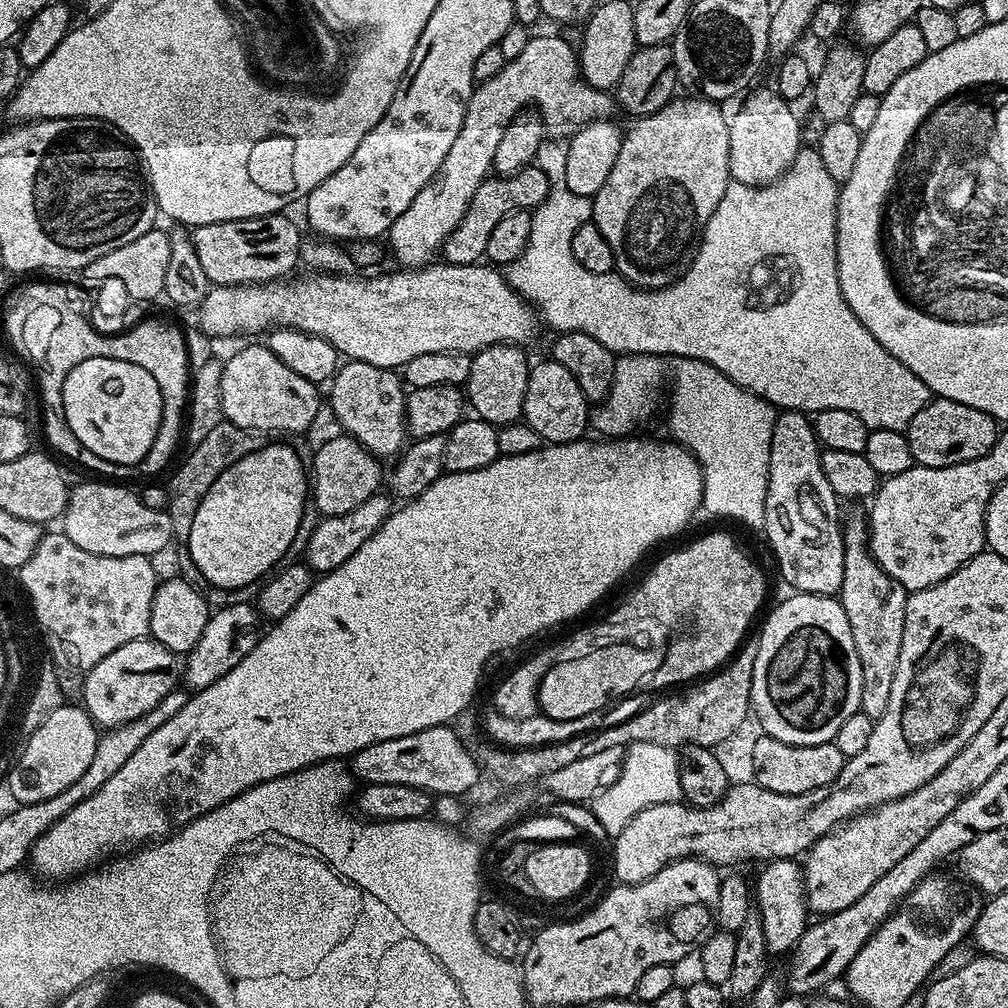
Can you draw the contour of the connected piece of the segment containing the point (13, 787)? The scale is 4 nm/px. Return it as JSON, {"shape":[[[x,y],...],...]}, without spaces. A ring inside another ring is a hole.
{"shape":[[[65,702],[38,726],[38,730],[27,733],[26,739],[20,757],[15,757],[8,772],[12,772],[8,776],[8,788],[17,805],[46,802],[54,798],[54,794],[62,794],[66,786],[78,782],[94,759],[98,726],[79,703]]]}

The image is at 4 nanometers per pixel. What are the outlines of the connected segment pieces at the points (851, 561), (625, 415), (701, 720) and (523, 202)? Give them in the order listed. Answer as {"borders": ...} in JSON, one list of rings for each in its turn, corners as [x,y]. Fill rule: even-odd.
{"borders":[[[[863,519],[852,520],[842,528],[844,534],[844,573],[838,599],[846,610],[850,634],[854,634],[854,650],[862,662],[862,698],[860,711],[873,722],[886,714],[890,689],[894,686],[894,670],[898,670],[898,654],[902,654],[902,626],[906,622],[909,593],[898,581],[878,566],[868,545],[868,525]]],[[[634,354],[620,356],[614,366],[614,382],[610,382],[610,394],[599,401],[590,412],[590,428],[604,438],[624,438],[635,433],[643,420],[652,416],[656,408],[656,399],[660,396],[660,387],[669,376],[673,380],[672,401],[668,404],[668,428],[671,439],[691,452],[700,464],[704,479],[703,511],[713,512],[716,516],[725,516],[728,520],[737,520],[748,528],[759,529],[764,523],[764,503],[766,502],[766,486],[770,470],[770,438],[774,430],[778,412],[770,402],[766,402],[758,394],[738,386],[722,370],[710,366],[701,360],[675,357],[669,363],[663,356],[650,354]]],[[[745,639],[727,666],[683,690],[673,691],[672,693],[676,692],[673,696],[664,696],[661,700],[654,701],[649,708],[634,713],[629,720],[624,720],[621,724],[609,723],[601,727],[588,740],[587,752],[598,754],[598,750],[627,749],[632,743],[653,743],[655,746],[673,750],[683,749],[689,744],[712,748],[723,739],[737,735],[744,719],[750,716],[754,658],[758,658],[759,645],[759,639]]],[[[538,167],[523,168],[513,176],[497,176],[484,180],[478,186],[478,194],[470,202],[462,222],[450,234],[442,249],[442,256],[449,264],[475,264],[485,259],[486,242],[490,242],[490,233],[494,226],[506,218],[506,214],[532,212],[549,194],[546,174]]]]}

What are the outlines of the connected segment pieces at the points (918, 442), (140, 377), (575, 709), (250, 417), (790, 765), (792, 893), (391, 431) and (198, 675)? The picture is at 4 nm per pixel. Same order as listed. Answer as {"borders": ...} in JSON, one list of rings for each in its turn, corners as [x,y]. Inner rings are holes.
{"borders":[[[[932,398],[927,406],[914,414],[906,435],[910,442],[910,454],[919,467],[945,468],[982,458],[982,454],[994,446],[998,424],[990,414],[974,410],[974,406],[962,406],[962,402]]],[[[86,358],[86,362],[78,362],[66,374],[62,406],[74,438],[90,454],[106,458],[111,464],[139,465],[150,446],[154,446],[162,422],[162,390],[158,390],[158,382],[142,366],[114,358]]],[[[621,643],[614,645],[602,645],[601,648],[590,647],[588,654],[581,657],[569,656],[558,661],[541,681],[539,692],[539,711],[550,718],[569,720],[570,718],[582,718],[586,714],[604,712],[611,700],[632,692],[644,679],[646,681],[659,670],[660,664],[665,658],[663,647],[640,647],[636,643]]],[[[247,343],[243,348],[238,350],[233,357],[223,361],[224,369],[222,370],[222,410],[224,411],[224,420],[231,424],[233,429],[253,428],[256,432],[304,432],[316,420],[316,415],[320,412],[320,400],[322,404],[322,396],[319,396],[317,385],[311,384],[306,378],[302,378],[302,374],[294,374],[294,370],[290,370],[290,366],[286,366],[286,362],[282,362],[282,358],[278,358],[278,354],[274,354],[263,343],[250,344]]],[[[763,734],[757,736],[757,740],[752,740],[750,744],[754,756],[755,783],[771,792],[793,796],[794,794],[806,794],[810,790],[818,790],[834,782],[834,778],[838,778],[838,774],[846,763],[846,757],[842,754],[842,750],[838,750],[834,742],[798,746],[778,742],[778,738],[773,736]]],[[[792,858],[787,860],[769,860],[761,868],[764,869],[760,872],[760,878],[756,884],[754,882],[754,908],[764,927],[766,946],[769,953],[785,952],[785,954],[788,954],[793,951],[799,939],[802,938],[803,932],[810,925],[810,909],[807,900],[804,899],[804,873],[801,865]]],[[[348,360],[341,363],[340,367],[336,369],[336,375],[330,381],[331,388],[332,393],[326,396],[326,400],[327,403],[328,400],[332,403],[333,414],[336,415],[337,422],[344,427],[341,429],[377,458],[399,457],[410,436],[408,422],[404,419],[406,385],[403,379],[391,368],[370,366],[370,362],[362,362],[361,360]]],[[[228,604],[209,615],[202,638],[198,638],[182,664],[182,680],[185,685],[189,684],[189,689],[199,690],[218,682],[218,678],[230,674],[230,670],[234,670],[234,666],[254,650],[262,635],[262,628],[259,628],[262,620],[257,609],[253,605],[252,608],[248,604]]]]}

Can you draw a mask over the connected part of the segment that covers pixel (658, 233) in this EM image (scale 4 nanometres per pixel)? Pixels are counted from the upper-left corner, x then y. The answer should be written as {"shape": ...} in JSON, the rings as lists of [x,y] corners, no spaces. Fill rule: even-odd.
{"shape":[[[674,98],[666,106],[662,106],[662,110],[658,110],[649,116],[639,117],[635,121],[636,124],[632,129],[624,132],[624,141],[618,153],[618,160],[614,164],[609,177],[603,183],[602,188],[598,190],[595,196],[590,200],[590,220],[598,226],[598,230],[602,230],[602,238],[606,238],[606,243],[610,245],[610,250],[614,254],[614,268],[619,275],[623,276],[629,284],[635,288],[665,288],[679,278],[680,275],[688,268],[690,263],[690,249],[697,243],[698,237],[703,233],[706,222],[710,222],[710,214],[714,214],[714,210],[718,210],[718,202],[722,202],[722,198],[726,194],[726,186],[732,180],[730,174],[730,130],[728,129],[729,117],[724,116],[724,112],[719,103],[715,100],[706,100],[703,98],[692,98],[696,100],[680,100]]]}

